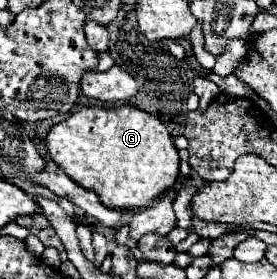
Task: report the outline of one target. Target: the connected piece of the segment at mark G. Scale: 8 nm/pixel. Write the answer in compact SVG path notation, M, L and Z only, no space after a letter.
M83 107L51 127L47 135L51 159L81 187L99 195L111 209L149 207L179 177L179 151L163 121L137 107Z

